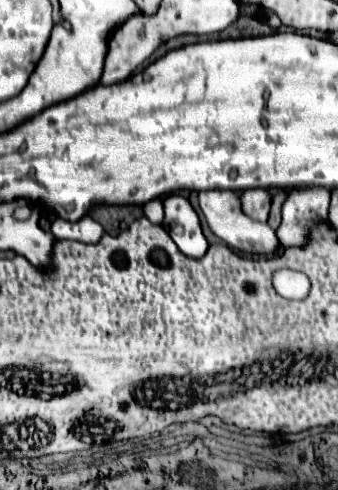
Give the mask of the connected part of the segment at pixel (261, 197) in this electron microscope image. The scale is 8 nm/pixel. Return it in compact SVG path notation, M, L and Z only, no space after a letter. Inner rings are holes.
M256 188L256 190L246 190L242 194L242 208L246 210L246 214L250 214L250 218L258 218L260 222L268 220L270 204L272 204L272 198L268 190Z

